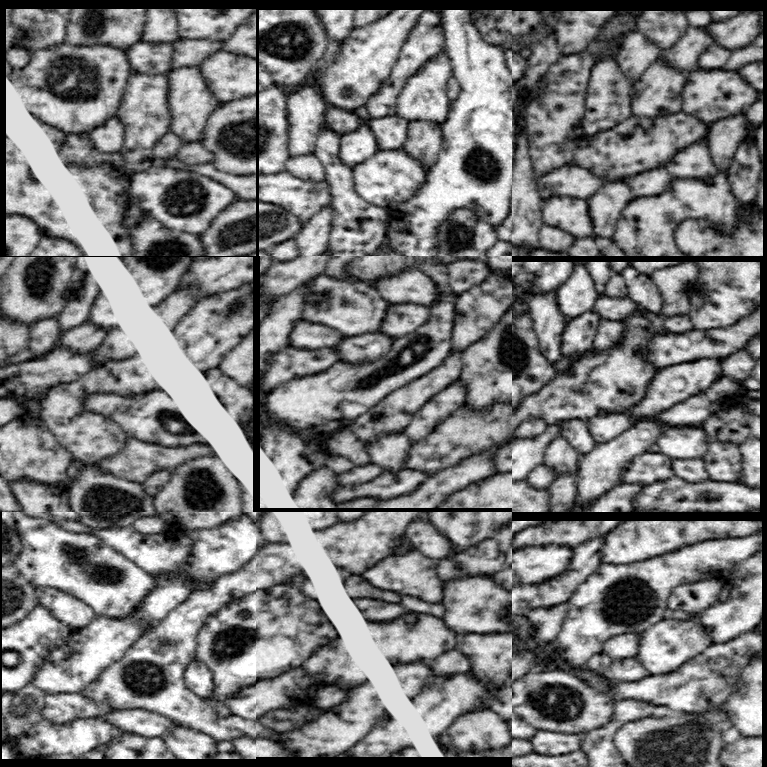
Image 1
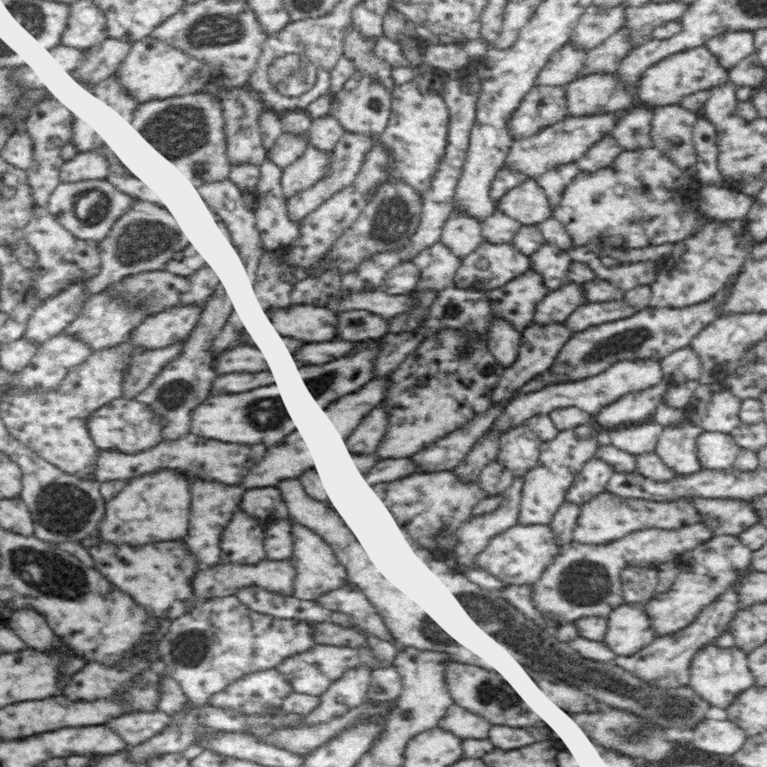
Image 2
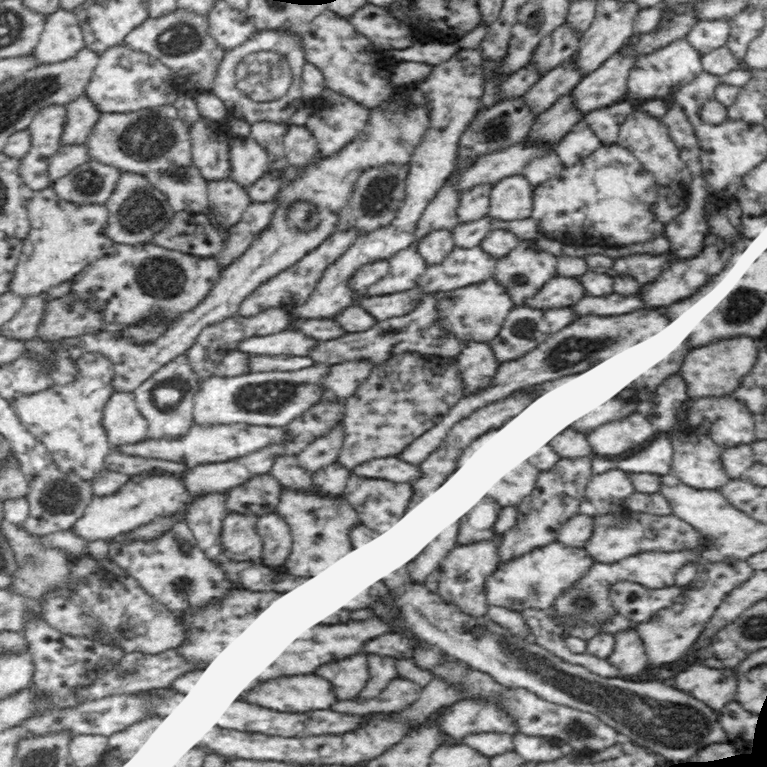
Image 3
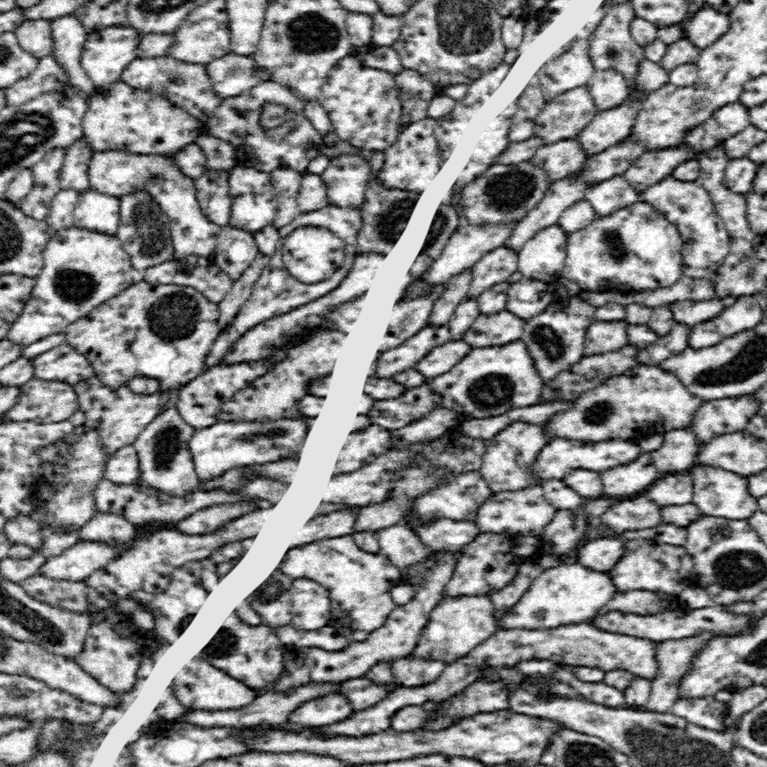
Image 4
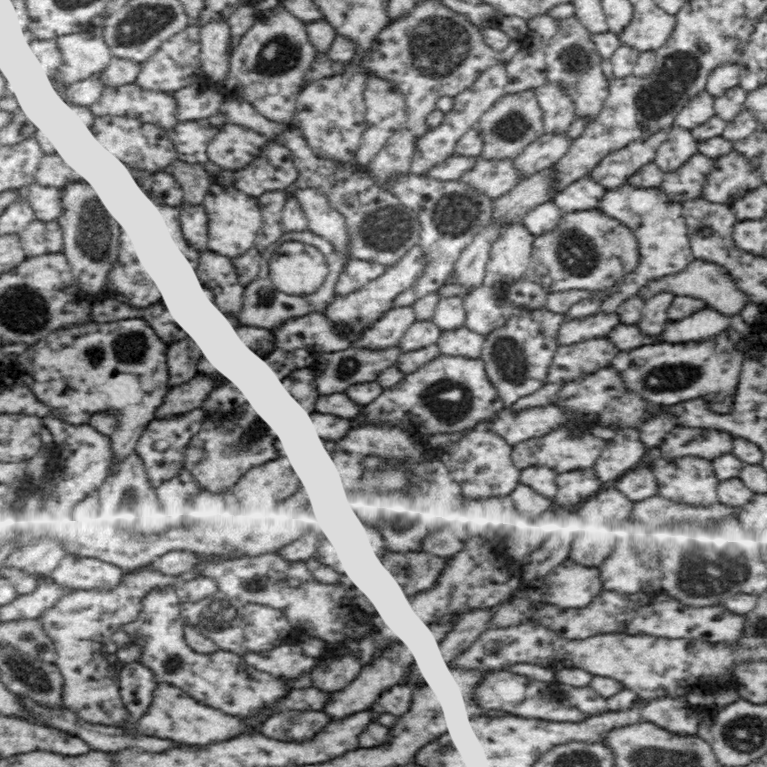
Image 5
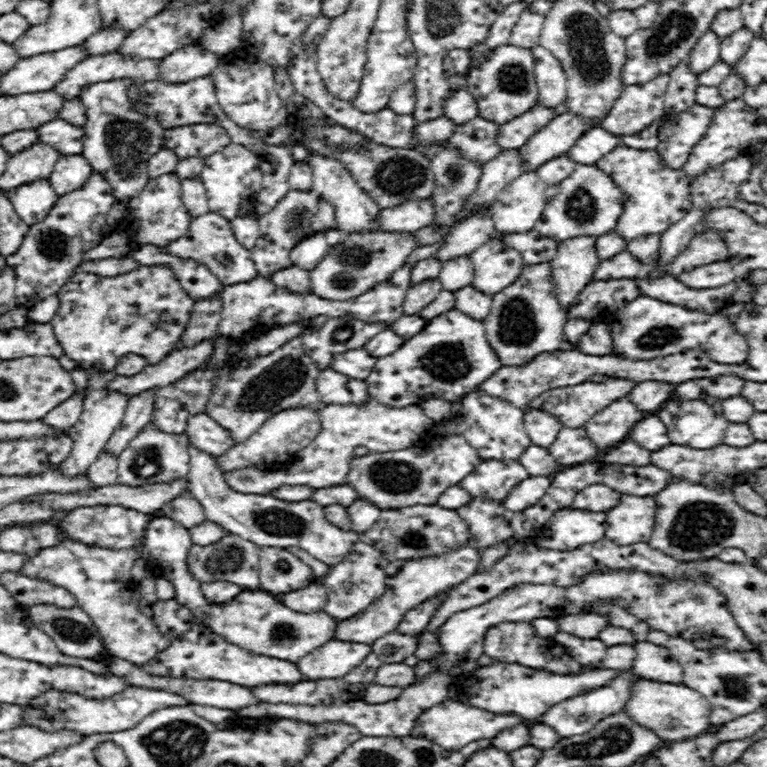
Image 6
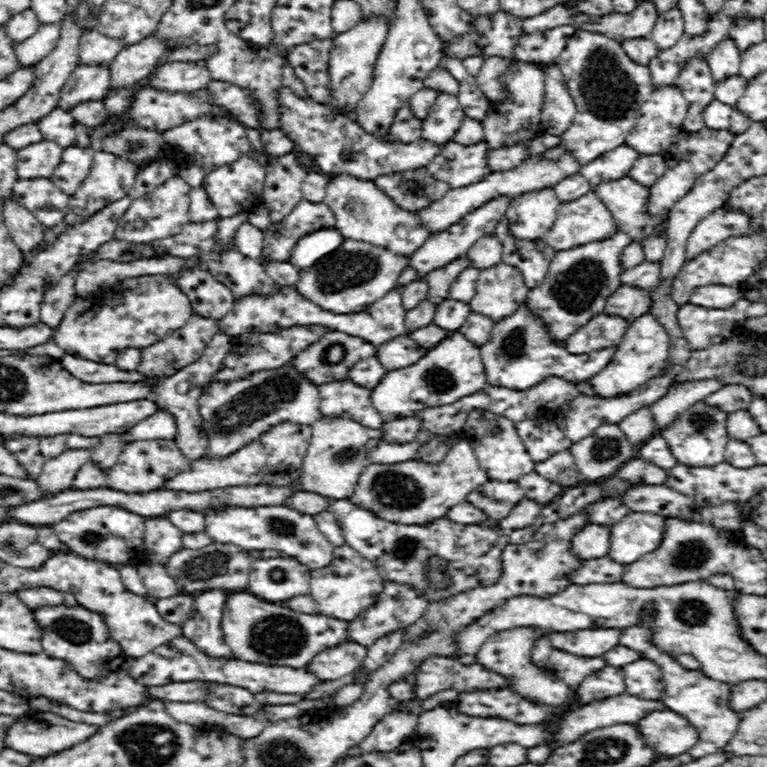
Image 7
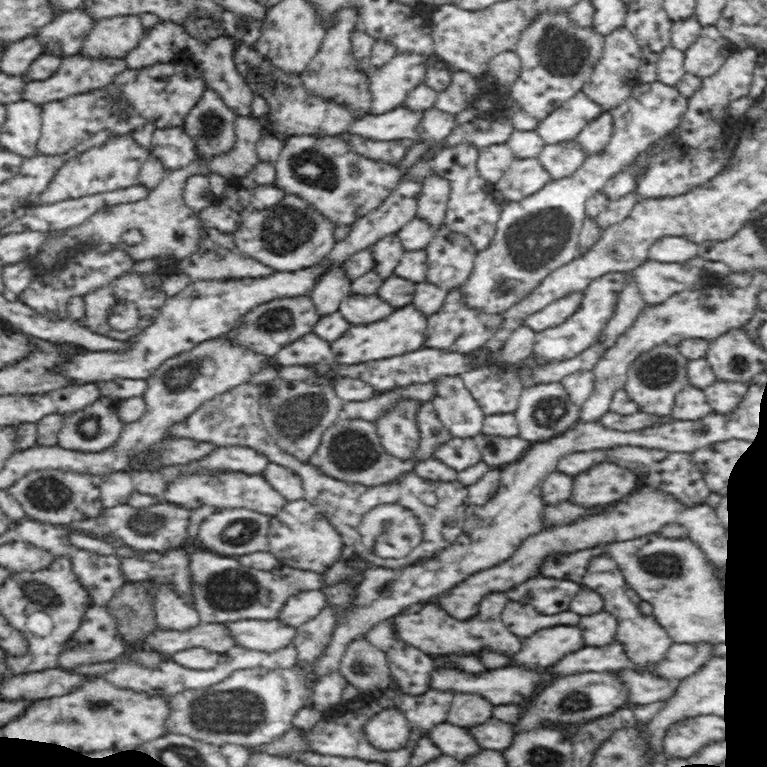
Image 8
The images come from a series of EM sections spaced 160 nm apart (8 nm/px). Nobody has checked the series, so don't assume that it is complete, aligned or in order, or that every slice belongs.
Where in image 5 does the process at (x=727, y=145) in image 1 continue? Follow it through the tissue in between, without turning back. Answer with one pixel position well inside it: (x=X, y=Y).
(x=666, y=247)

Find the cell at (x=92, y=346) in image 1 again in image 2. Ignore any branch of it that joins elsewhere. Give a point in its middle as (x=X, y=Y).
(x=13, y=357)

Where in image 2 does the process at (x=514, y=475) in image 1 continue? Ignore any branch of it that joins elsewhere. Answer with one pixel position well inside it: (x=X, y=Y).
(x=591, y=395)

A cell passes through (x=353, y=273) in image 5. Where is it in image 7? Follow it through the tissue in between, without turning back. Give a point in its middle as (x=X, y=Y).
(x=545, y=171)

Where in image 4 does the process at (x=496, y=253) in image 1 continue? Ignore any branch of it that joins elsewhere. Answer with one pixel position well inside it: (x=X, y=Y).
(x=392, y=363)

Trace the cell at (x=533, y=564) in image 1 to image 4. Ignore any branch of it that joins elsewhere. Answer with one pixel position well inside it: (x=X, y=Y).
(x=569, y=594)

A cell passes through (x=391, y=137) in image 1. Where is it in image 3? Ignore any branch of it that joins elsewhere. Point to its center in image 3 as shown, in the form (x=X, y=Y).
(x=300, y=145)

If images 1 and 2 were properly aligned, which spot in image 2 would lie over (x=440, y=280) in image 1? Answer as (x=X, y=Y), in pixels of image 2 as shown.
(x=377, y=287)

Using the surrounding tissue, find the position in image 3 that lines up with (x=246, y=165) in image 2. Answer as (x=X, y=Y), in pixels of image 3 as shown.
(x=224, y=166)

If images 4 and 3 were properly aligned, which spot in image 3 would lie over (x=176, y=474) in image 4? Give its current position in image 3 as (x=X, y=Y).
(x=171, y=440)

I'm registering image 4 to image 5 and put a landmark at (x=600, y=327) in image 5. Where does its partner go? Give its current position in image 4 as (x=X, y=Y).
(x=635, y=324)

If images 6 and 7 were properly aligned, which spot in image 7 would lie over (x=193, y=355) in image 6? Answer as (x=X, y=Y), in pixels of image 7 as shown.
(x=199, y=355)

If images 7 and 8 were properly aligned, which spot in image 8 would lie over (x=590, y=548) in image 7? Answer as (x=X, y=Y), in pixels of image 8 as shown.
(x=546, y=503)

